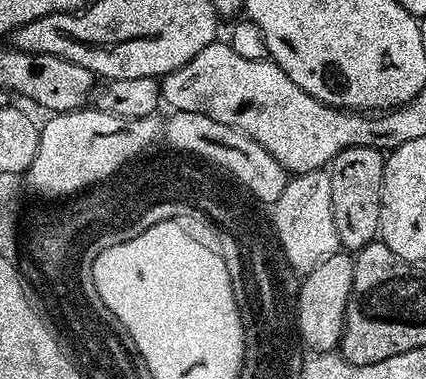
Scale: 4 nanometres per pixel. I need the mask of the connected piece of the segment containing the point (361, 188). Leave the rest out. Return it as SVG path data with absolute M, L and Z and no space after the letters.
M377 147L344 149L328 168L332 185L332 217L336 221L338 242L347 252L357 253L380 235L380 201L386 161Z

